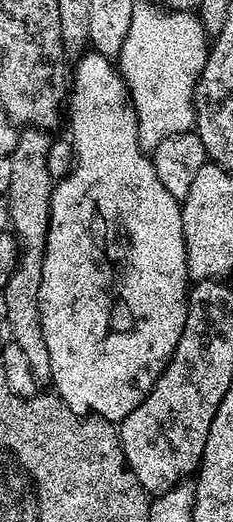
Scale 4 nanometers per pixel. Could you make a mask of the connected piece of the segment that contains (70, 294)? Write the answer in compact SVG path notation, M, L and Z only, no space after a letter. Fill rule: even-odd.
M89 50L76 61L77 69L71 72L71 91L67 96L67 120L69 116L69 132L73 151L72 168L69 173L56 181L53 186L51 210L49 211L49 229L45 235L45 253L43 254L43 282L39 282L39 314L43 326L43 338L47 342L47 354L51 354L51 384L54 384L56 395L78 416L95 415L103 420L120 422L135 410L147 398L147 394L161 377L161 371L167 366L175 346L179 342L179 334L183 334L183 322L187 322L189 309L187 297L191 287L187 270L187 254L183 238L183 218L178 200L171 198L159 182L159 174L155 174L155 166L142 148L137 137L137 112L133 101L129 99L129 88L125 79L116 67L113 68L106 57Z

